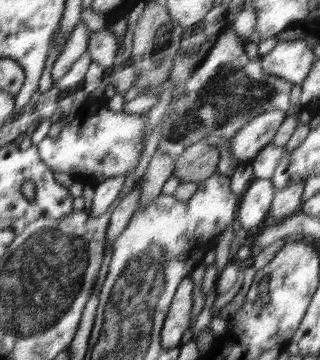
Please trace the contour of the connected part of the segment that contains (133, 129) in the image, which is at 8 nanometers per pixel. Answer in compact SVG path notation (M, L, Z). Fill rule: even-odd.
M101 108L87 120L79 122L81 126L91 126L95 134L73 134L75 124L69 122L57 138L47 136L36 148L40 159L57 176L65 177L66 181L85 182L95 187L111 177L125 175L126 180L129 180L128 187L137 187L140 190L144 177L142 172L136 172L135 168L147 144L144 122L147 122L147 112L127 114Z

